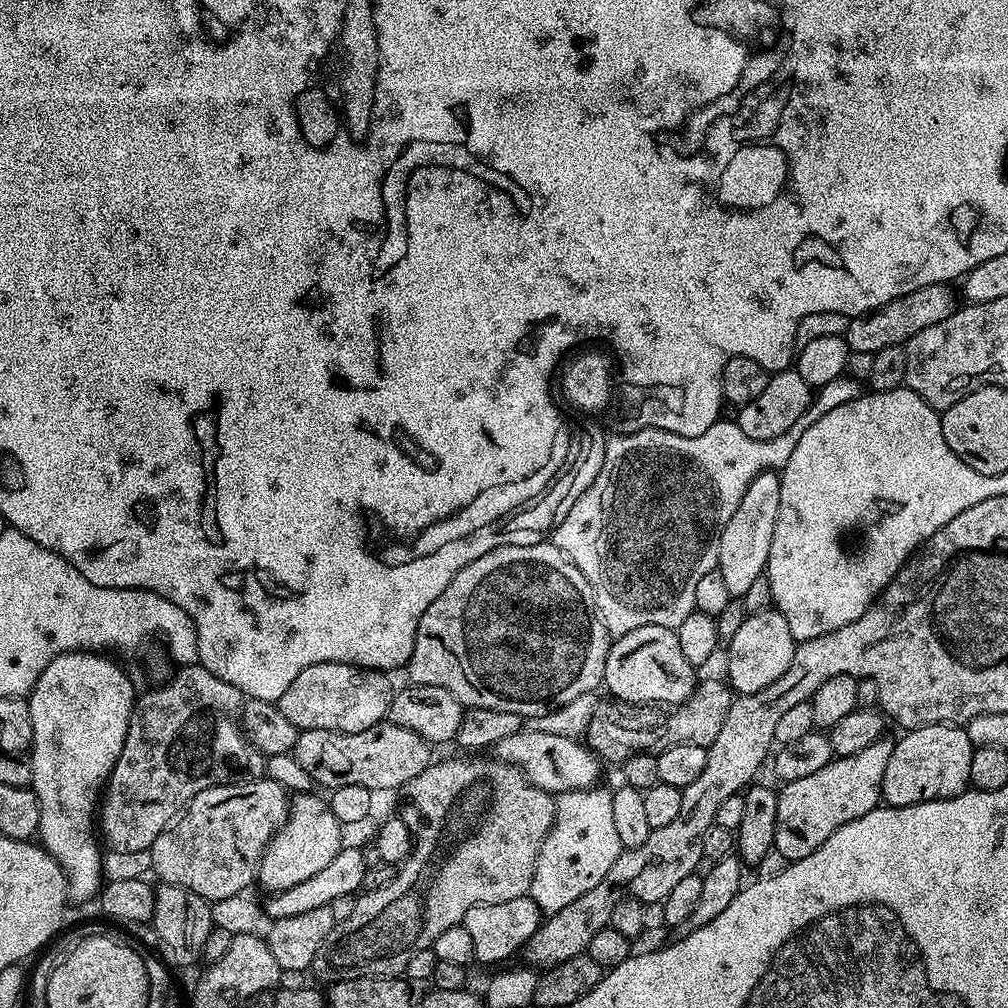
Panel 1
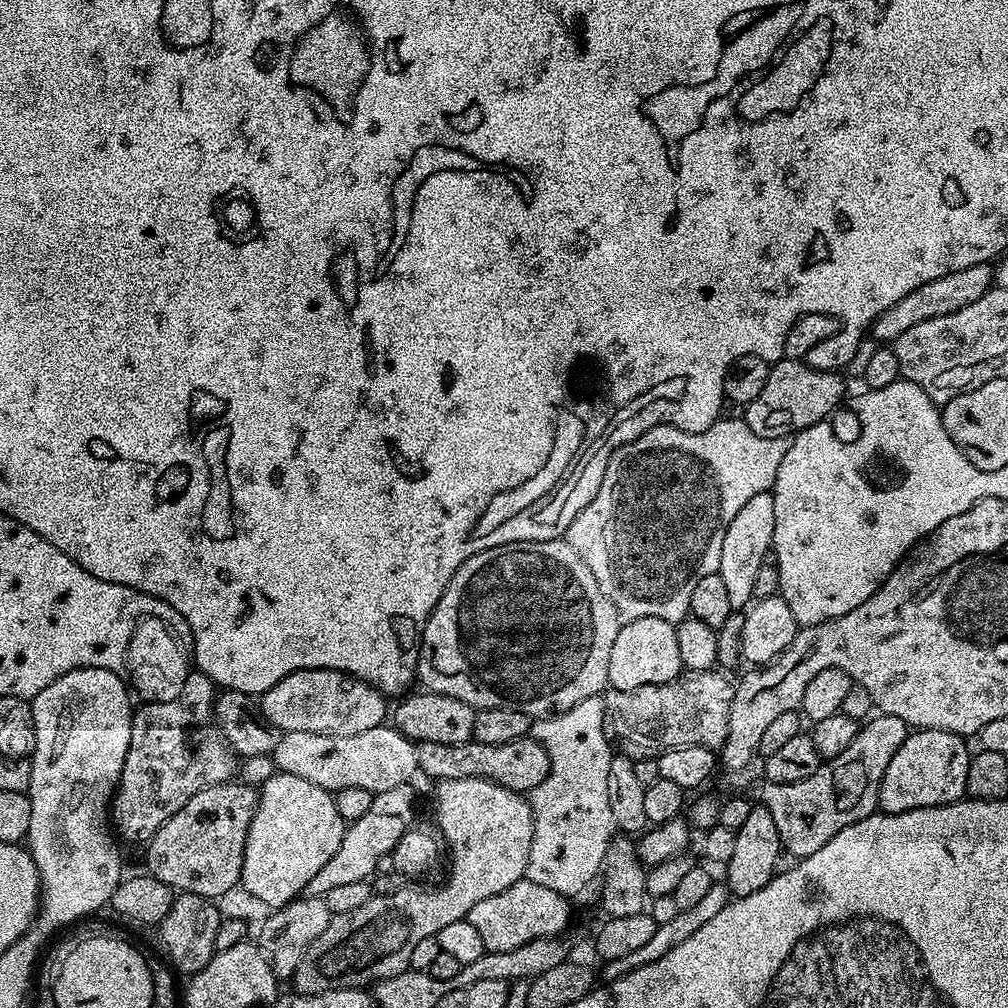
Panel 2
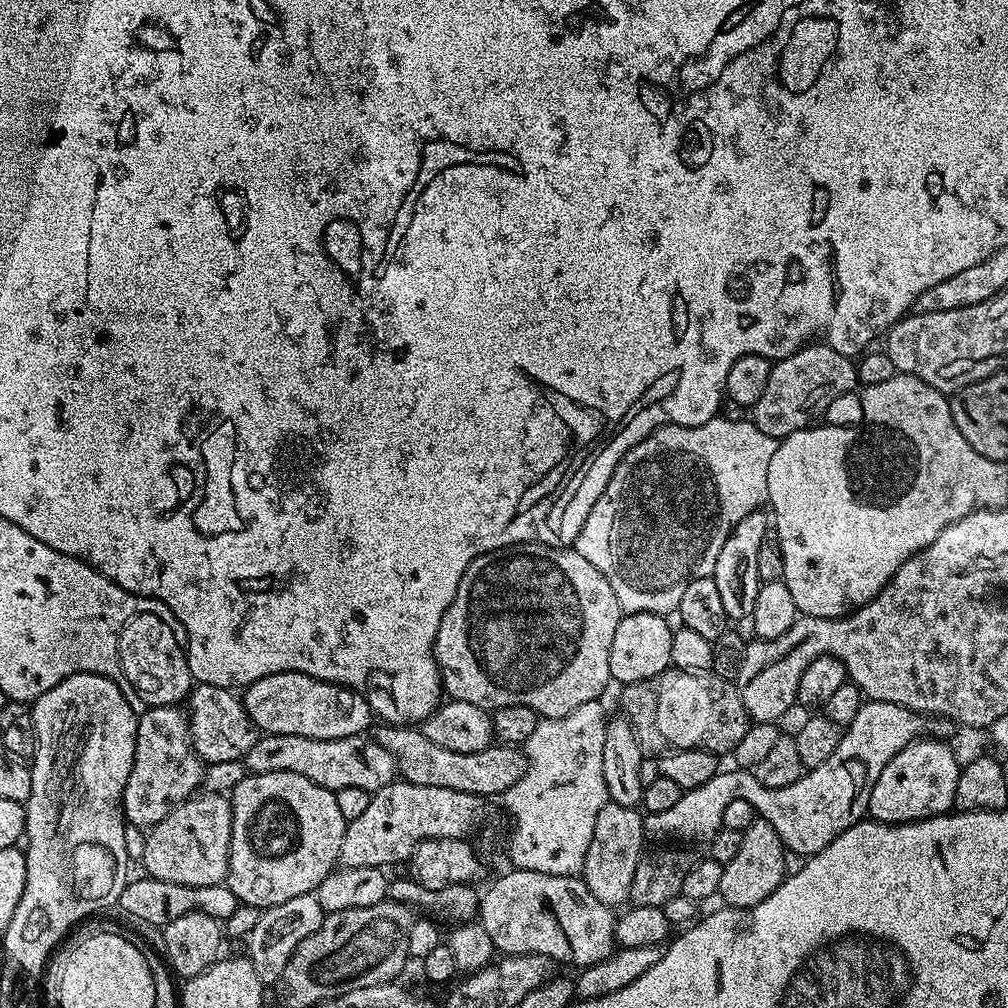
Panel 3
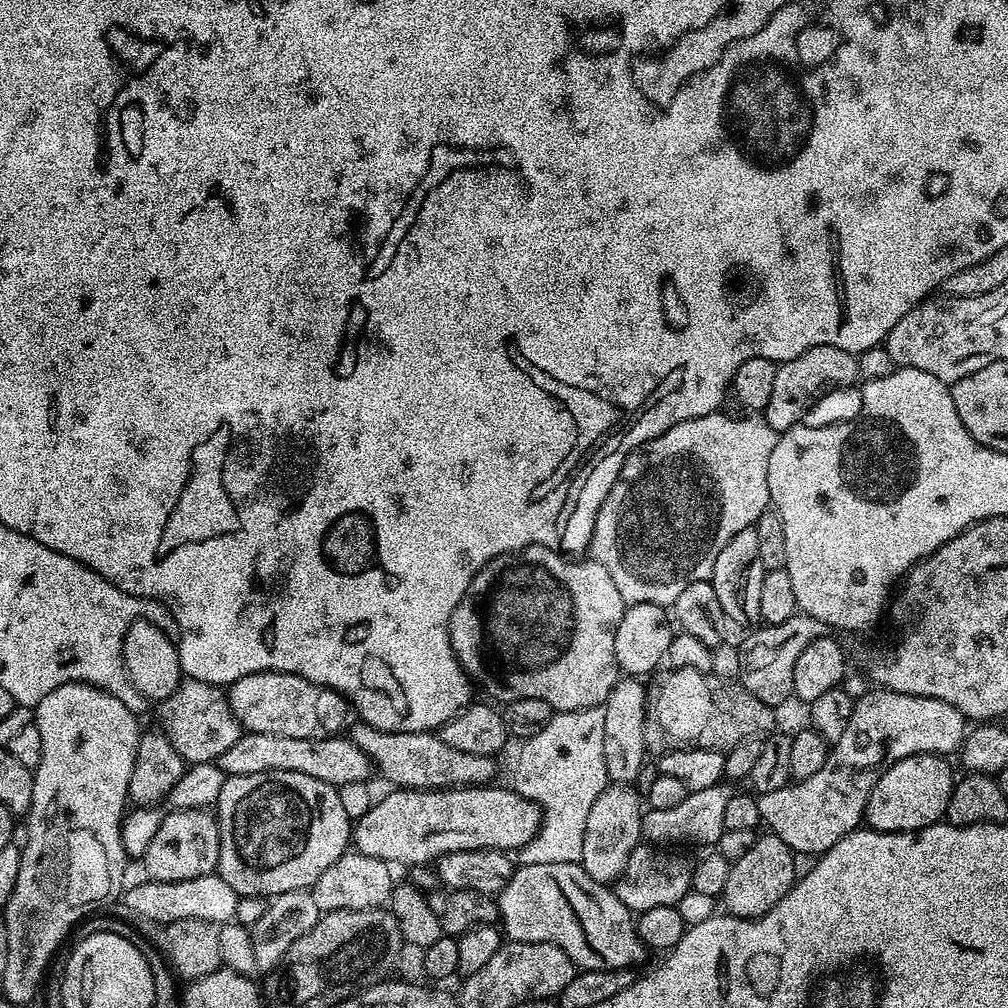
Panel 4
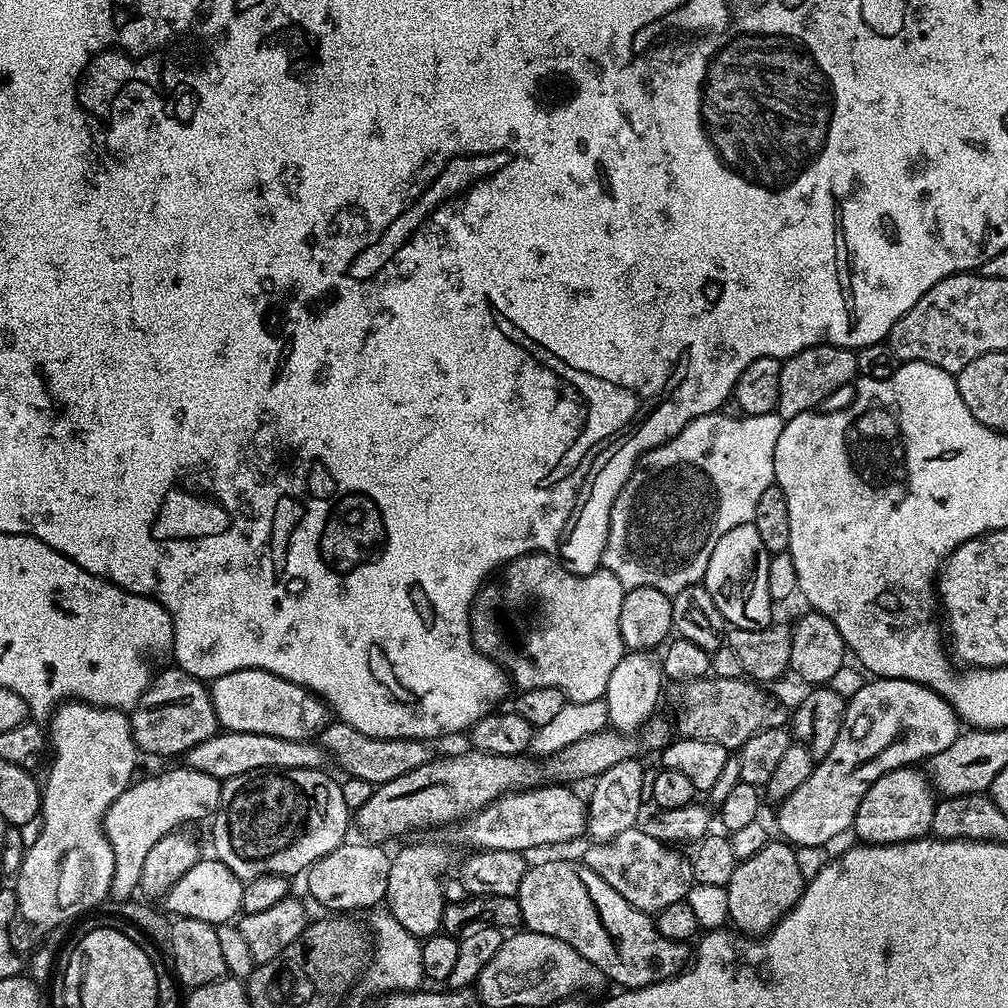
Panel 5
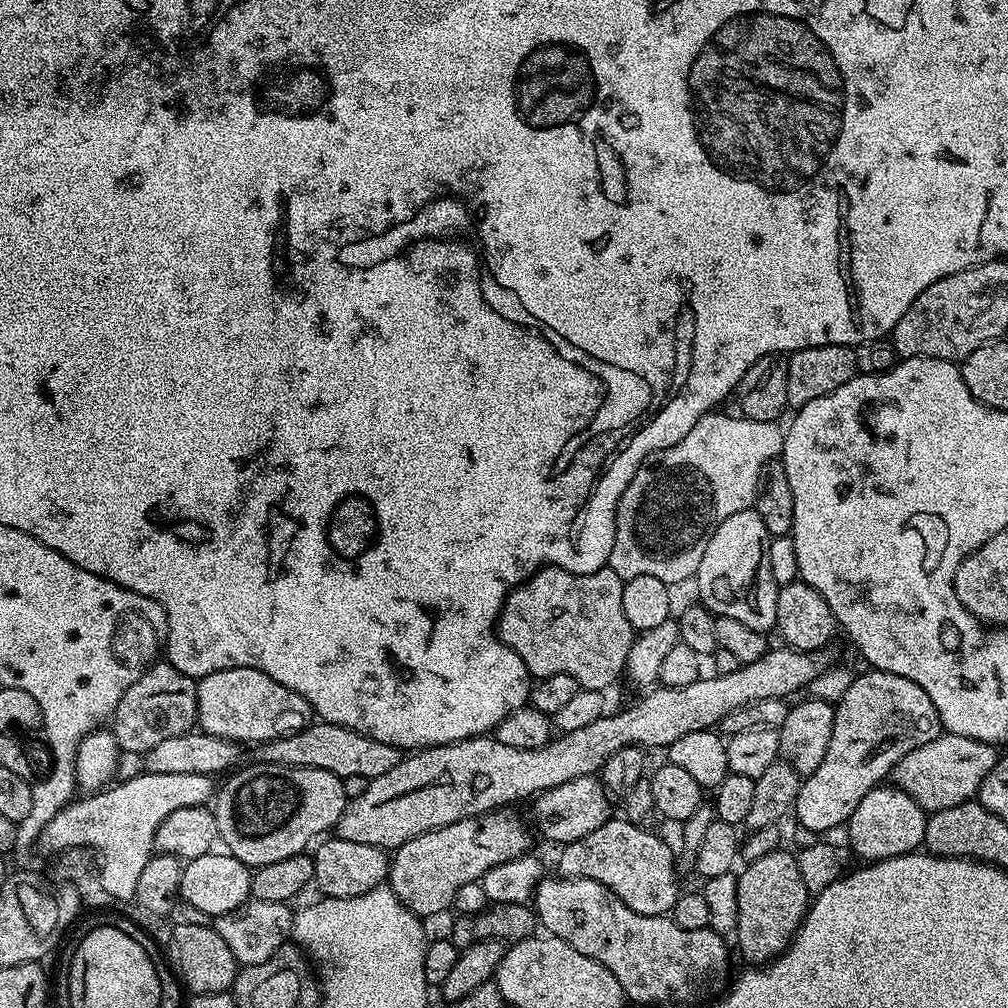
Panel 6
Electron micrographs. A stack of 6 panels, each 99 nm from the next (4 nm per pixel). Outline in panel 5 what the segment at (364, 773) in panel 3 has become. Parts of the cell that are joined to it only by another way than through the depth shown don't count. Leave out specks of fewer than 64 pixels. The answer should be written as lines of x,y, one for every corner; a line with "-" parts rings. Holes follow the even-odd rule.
217,731
215,736
206,738
182,757
183,763
194,770
202,770
202,774
210,774
220,781
234,778
238,774
261,772
263,768
318,768
325,767
326,753
319,743
308,740
291,740
290,738
274,738
274,734
254,734
253,732

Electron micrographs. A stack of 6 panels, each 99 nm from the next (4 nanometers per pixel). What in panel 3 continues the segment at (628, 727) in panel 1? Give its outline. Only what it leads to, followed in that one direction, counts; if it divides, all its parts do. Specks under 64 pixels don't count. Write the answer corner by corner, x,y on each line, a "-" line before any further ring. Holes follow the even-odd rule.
669,670
656,677
654,687
648,716
652,719
653,730
668,743
669,749
701,748
704,752
728,754
742,742
742,734
750,727
740,689
733,681
715,676
711,671

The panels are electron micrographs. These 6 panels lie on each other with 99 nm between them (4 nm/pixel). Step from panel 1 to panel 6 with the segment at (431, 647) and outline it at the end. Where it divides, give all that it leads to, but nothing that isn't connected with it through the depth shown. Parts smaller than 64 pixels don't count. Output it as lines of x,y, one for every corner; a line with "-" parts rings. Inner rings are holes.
545,566
533,572
526,582
515,585
505,598
498,617
500,640
516,651
522,662
526,662
533,677
570,674
579,682
581,689
604,692
622,676
634,639
634,629
630,622
626,622
626,614
622,614
621,587
620,576
607,566
594,574
574,574
570,570

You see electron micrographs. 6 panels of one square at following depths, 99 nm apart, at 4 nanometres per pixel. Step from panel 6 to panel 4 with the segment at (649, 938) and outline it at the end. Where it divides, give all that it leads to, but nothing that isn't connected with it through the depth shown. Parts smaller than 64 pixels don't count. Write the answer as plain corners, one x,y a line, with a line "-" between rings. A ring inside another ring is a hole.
546,862
546,866
520,864
513,871
506,886
498,893
499,923
502,932
512,942
546,942
558,946
567,954
577,969
610,970
635,969
646,955
646,949
636,933
634,913
616,897
609,885
600,884
579,863

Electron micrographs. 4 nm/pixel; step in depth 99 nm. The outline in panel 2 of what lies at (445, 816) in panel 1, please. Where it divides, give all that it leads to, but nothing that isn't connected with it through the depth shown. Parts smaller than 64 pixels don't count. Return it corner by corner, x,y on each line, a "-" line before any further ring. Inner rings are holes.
450,778
449,780
441,780
435,785
436,788
436,820
435,827
439,828
441,836
444,837
447,855
450,857
450,863
447,865
449,876
445,884
440,884
437,888
411,888
405,886
399,888
394,894
386,894
385,896
371,896
366,902
362,902
362,906
358,906
358,910
350,910
346,914
335,914
332,921
326,926
326,930
322,930
322,934
318,934
318,938
314,938
314,942
306,950
306,954
302,954
302,958
296,967
296,973
290,977
290,984
295,991
304,992
306,994
322,994
322,990
342,990
343,988
364,988
372,986
379,980
394,978
395,975
402,974
410,968
410,954
414,954
414,946
418,946
418,942
422,942
422,938
430,938
437,936
443,928
450,926
450,922
458,922
465,919
468,911
474,906
478,906
478,902
482,902
482,898
490,898
494,894
502,894
502,890
506,890
506,886
514,886
514,882
525,879
528,870
528,858
530,856
530,842
532,841
532,807
528,804
527,799
521,793
510,790
506,786
496,784
493,780
486,778

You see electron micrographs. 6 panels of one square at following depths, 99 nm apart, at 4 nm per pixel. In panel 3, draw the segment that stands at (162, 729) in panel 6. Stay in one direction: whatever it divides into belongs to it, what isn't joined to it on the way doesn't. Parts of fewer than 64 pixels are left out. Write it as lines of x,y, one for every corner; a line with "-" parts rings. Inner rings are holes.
196,684
186,700
186,715
194,750
208,764
243,760
258,738
256,723
246,714
243,699
230,688

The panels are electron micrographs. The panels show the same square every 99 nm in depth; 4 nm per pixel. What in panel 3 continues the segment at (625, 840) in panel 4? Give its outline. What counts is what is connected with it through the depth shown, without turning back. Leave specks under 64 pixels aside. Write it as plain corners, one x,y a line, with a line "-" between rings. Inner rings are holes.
607,803
594,822
594,838
590,838
590,850
586,850
586,862
582,879
585,886
609,906
628,900
630,882
634,882
634,870
638,870
640,857
646,851
644,816
636,808

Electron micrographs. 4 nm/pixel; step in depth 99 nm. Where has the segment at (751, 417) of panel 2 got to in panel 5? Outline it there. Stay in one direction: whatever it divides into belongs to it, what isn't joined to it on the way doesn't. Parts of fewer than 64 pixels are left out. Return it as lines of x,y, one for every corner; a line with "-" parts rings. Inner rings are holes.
833,344
810,346
798,354
788,357
780,366
778,378
778,406
783,420
794,418
803,412
810,412
821,407
823,400
828,400
839,388
853,383
856,371
856,354
851,348
839,348

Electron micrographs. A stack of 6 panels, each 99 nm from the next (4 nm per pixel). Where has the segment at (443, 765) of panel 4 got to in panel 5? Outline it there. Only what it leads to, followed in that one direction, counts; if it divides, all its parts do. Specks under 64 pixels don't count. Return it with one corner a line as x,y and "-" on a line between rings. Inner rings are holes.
343,722
325,723
318,733
318,743
329,757
336,759
338,767
344,771
345,777
363,778
365,782
370,782
374,786
394,782
394,778
402,778
402,774
410,774
412,770
418,770
430,759
428,752
429,745
422,740
387,740
386,738
370,738
370,734
362,734
362,730
354,730
354,726

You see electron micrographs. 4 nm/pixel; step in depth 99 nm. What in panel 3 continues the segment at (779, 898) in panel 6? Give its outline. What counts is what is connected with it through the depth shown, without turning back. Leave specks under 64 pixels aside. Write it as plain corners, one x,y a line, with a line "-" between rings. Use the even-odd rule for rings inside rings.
757,818
753,824
743,832
744,841
738,850
738,855
722,870
719,899
730,908
753,908
758,902
766,902
774,890
784,881
784,857
786,849
778,838
774,826
770,822

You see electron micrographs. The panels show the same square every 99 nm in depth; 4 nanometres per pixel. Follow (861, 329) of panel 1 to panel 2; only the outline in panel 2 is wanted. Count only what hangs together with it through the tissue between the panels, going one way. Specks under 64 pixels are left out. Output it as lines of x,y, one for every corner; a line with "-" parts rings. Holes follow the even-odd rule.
991,263
966,266
966,270
954,270
950,274
942,274
942,278
934,278
934,282
926,282
926,286
918,286
918,290
910,290
906,298
898,298
890,310
886,310
873,322
870,336
880,340
876,342
895,342
899,336
906,334
910,326
918,326
918,322
926,322
926,318
942,318
942,314
954,314
954,310
962,310
962,306
970,306
970,302
978,302
982,294
994,284
994,268

